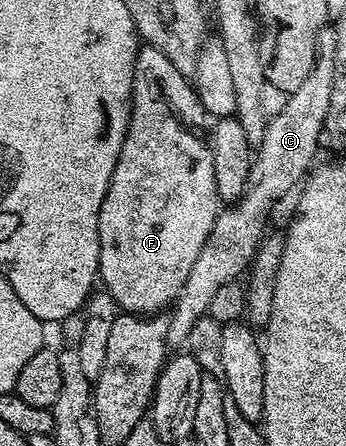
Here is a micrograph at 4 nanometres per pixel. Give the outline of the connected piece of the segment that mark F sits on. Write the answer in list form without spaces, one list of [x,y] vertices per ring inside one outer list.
[[[144,47],[137,52],[132,84],[132,114],[128,117],[128,134],[122,143],[102,211],[98,215],[100,244],[99,280],[123,312],[137,315],[156,315],[167,310],[198,259],[198,251],[206,243],[218,219],[222,202],[218,187],[214,187],[212,147],[188,125],[206,121],[202,103],[193,82],[177,71],[174,63],[162,51]]]

